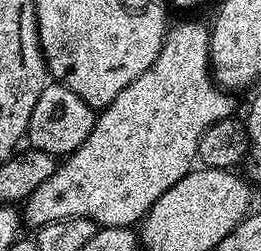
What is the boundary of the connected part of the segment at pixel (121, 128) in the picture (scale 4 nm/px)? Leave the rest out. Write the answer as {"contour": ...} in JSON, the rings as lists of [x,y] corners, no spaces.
{"contour":[[[206,23],[204,25],[179,24],[176,28],[174,25],[163,39],[163,45],[153,62],[153,66],[149,66],[149,70],[145,70],[145,74],[141,74],[133,82],[129,82],[129,86],[125,86],[125,90],[121,90],[121,94],[117,94],[117,98],[113,98],[113,102],[109,102],[109,106],[96,115],[95,125],[89,134],[89,138],[85,138],[85,142],[81,142],[79,149],[66,157],[56,167],[55,172],[45,182],[41,182],[41,186],[37,186],[37,190],[33,190],[33,194],[29,194],[29,198],[23,201],[21,205],[22,223],[26,227],[28,224],[31,230],[44,228],[49,222],[61,222],[73,218],[92,220],[95,225],[105,228],[125,228],[138,225],[153,206],[153,202],[157,202],[157,198],[161,198],[161,194],[165,194],[165,190],[169,190],[169,186],[181,182],[181,178],[185,178],[185,174],[193,171],[193,165],[199,155],[201,134],[205,134],[205,130],[209,126],[213,126],[219,120],[228,119],[234,113],[231,111],[234,110],[235,104],[227,96],[230,95],[215,83],[211,75],[211,33],[208,25]]]}

